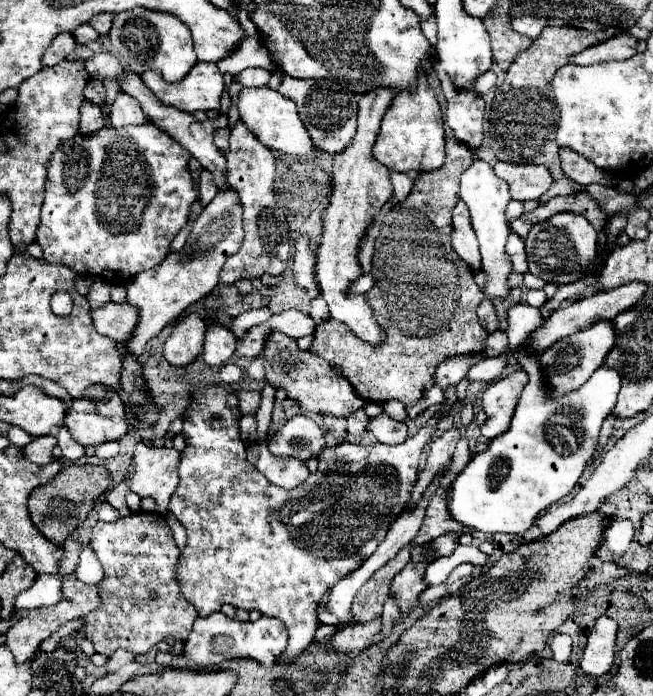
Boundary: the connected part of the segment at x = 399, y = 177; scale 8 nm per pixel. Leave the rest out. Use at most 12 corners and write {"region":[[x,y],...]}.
{"region":[[390,173],[394,197],[408,197],[416,175]]}

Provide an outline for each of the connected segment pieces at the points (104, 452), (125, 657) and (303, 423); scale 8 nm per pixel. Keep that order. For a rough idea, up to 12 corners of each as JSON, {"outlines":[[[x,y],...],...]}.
{"outlines":[[[118,441],[96,447],[96,457],[108,459],[118,455]],[[126,649],[108,659],[108,671],[124,667],[134,659],[134,653]],[[294,415],[268,437],[278,457],[308,461],[326,447],[320,427]]]}

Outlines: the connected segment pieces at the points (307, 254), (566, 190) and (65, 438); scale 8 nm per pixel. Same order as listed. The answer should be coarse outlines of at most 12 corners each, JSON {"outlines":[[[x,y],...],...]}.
{"outlines":[[[312,239],[294,241],[292,275],[310,299],[320,295]],[[565,177],[553,182],[539,198],[540,205],[557,195],[572,195],[585,186]],[[66,427],[58,433],[64,459],[76,461],[84,447],[70,437]]]}

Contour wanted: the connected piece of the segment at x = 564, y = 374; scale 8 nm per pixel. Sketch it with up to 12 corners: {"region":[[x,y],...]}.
{"region":[[594,323],[542,353],[552,395],[582,387],[616,341]]}

